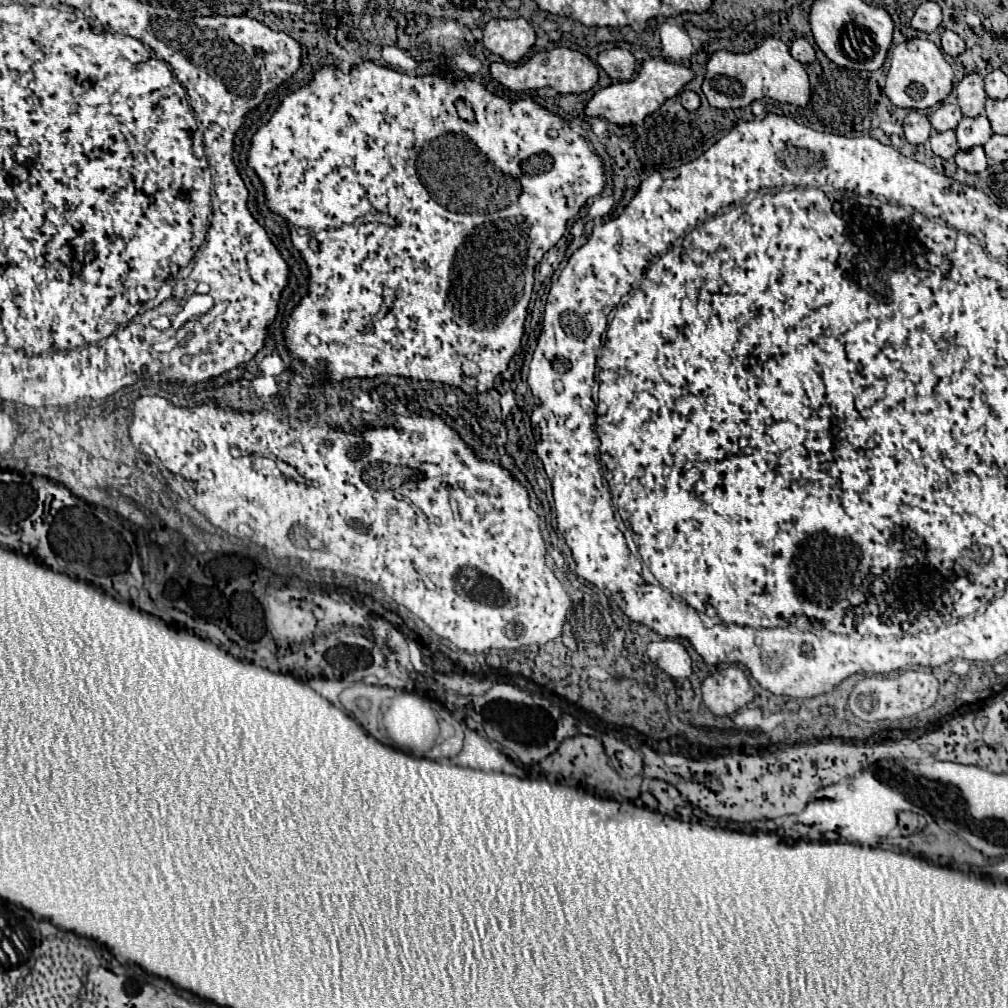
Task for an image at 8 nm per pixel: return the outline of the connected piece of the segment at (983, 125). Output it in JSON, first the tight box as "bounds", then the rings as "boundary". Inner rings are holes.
{"bounds":[955,114,993,150],"boundary":[[[981,114],[981,116],[975,116],[975,118],[963,116],[963,120],[955,128],[955,134],[957,134],[959,148],[969,150],[971,146],[977,146],[977,144],[983,146],[991,138],[993,130],[991,130],[987,116]]]}

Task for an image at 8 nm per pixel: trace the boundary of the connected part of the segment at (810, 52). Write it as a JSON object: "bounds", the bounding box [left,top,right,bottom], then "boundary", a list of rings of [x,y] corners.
{"bounds":[791,38,815,64],"boundary":[[[797,38],[791,44],[791,56],[795,60],[803,62],[803,64],[809,64],[809,62],[815,60],[815,50],[813,50],[813,46],[805,38]]]}

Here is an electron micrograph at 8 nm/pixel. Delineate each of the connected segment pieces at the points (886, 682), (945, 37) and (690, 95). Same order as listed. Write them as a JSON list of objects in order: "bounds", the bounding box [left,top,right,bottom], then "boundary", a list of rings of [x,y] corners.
[{"bounds":[849,670,939,722],"boundary":[[[901,670],[895,676],[883,676],[875,674],[869,678],[863,678],[855,684],[851,696],[849,696],[849,708],[853,714],[861,720],[873,722],[873,720],[899,720],[907,716],[915,716],[929,706],[935,704],[939,692],[939,682],[931,672],[925,670]]]},{"bounds":[941,30,965,56],"boundary":[[[951,30],[941,32],[941,46],[943,46],[943,52],[947,52],[949,56],[959,56],[965,50],[965,42],[959,38],[959,34]]]},{"bounds":[681,90,699,112],"boundary":[[[685,90],[685,92],[681,92],[681,104],[683,104],[683,108],[687,108],[689,112],[695,112],[697,108],[699,108],[699,94],[695,94],[695,92],[691,92],[691,90]]]}]

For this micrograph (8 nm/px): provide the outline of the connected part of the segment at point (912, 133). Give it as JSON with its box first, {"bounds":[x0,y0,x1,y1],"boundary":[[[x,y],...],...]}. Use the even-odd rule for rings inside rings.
{"bounds":[903,110,931,144],"boundary":[[[911,110],[903,122],[903,130],[905,130],[905,138],[911,144],[923,144],[927,142],[929,134],[931,134],[931,122],[925,114]]]}

